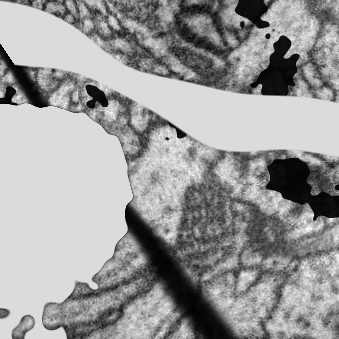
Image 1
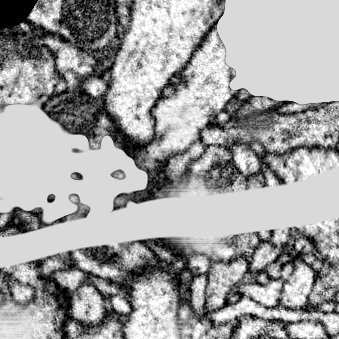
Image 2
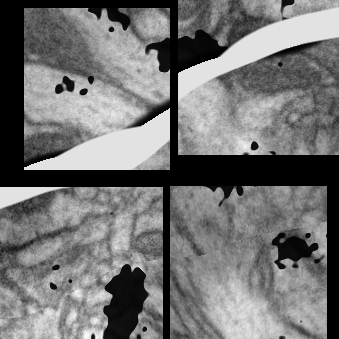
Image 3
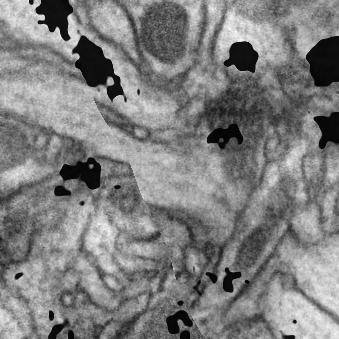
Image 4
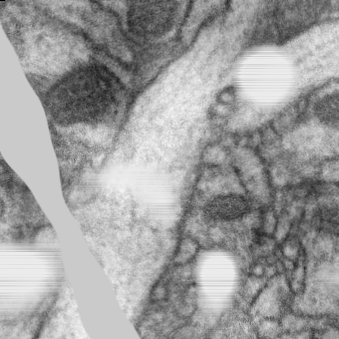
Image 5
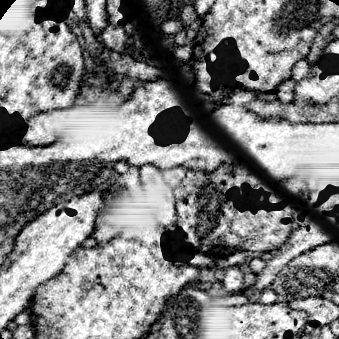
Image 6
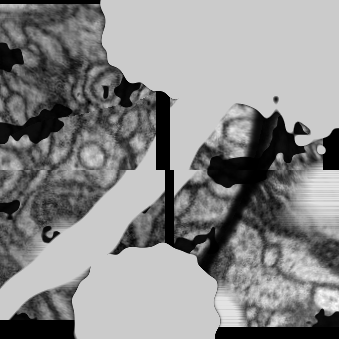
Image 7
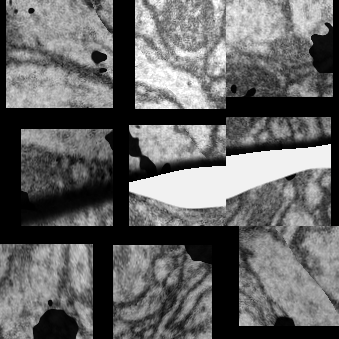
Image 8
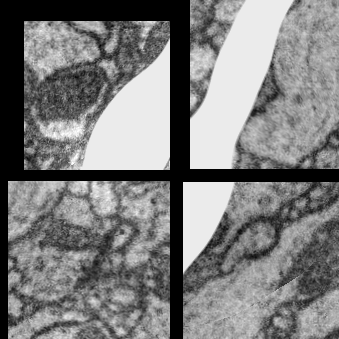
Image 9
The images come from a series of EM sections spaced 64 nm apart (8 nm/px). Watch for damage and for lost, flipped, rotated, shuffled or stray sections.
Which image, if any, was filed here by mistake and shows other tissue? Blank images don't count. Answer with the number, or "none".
7

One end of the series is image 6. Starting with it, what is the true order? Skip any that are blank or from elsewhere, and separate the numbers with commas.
6, 9, 5, 3, 2, 8, 4, 1

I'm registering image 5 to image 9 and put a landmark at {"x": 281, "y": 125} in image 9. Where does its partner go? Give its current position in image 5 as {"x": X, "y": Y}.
{"x": 60, "y": 326}

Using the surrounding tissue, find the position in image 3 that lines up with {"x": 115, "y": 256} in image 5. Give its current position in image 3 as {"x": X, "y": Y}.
{"x": 234, "y": 286}

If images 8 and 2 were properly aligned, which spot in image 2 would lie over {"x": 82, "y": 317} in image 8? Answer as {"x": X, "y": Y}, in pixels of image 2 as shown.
{"x": 283, "y": 249}

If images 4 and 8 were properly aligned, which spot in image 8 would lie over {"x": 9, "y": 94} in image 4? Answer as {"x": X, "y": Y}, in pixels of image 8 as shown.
{"x": 18, "y": 100}

